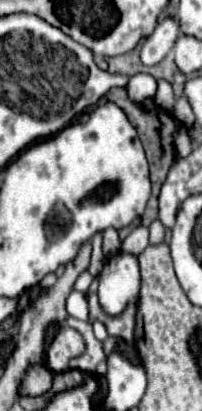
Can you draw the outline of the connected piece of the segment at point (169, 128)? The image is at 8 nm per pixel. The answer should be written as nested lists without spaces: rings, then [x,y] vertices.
[[[113,89],[113,91],[109,91],[107,101],[115,103],[117,107],[121,107],[121,109],[125,111],[127,119],[129,119],[131,125],[137,129],[139,139],[141,139],[141,143],[143,143],[143,147],[145,147],[145,153],[147,153],[147,159],[149,159],[149,167],[151,167],[153,193],[151,193],[151,199],[149,199],[149,203],[147,203],[145,213],[141,215],[141,219],[143,219],[143,225],[149,225],[151,221],[157,219],[157,195],[159,195],[161,183],[163,183],[163,179],[165,179],[165,175],[167,175],[165,171],[167,171],[167,169],[173,165],[173,161],[175,161],[175,147],[173,147],[173,145],[175,145],[175,135],[177,135],[177,131],[179,131],[179,123],[177,123],[171,115],[167,115],[167,113],[161,113],[161,115],[155,113],[155,117],[153,117],[153,111],[151,111],[151,109],[143,109],[143,105],[129,101],[125,89]]]

